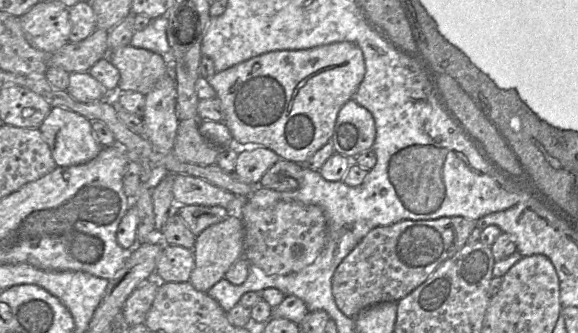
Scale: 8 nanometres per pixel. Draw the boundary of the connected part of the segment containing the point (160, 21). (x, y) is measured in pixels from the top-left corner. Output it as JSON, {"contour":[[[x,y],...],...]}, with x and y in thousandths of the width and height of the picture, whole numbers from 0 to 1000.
{"contour":[[[289,48],[265,57],[249,90],[232,99],[225,135],[263,153],[282,171],[296,171],[296,141],[289,117],[289,78]]]}

